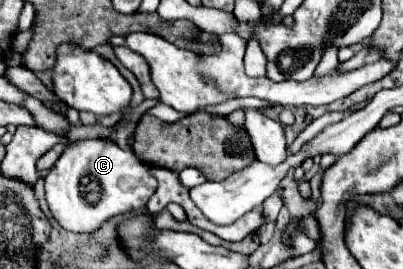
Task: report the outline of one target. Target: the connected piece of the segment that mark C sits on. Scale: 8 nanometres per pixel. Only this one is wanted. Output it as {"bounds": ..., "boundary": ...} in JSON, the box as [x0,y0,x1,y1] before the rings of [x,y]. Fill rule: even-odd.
{"bounds":[45,140,157,232],"boundary":[[[79,140],[65,148],[45,176],[49,210],[53,218],[71,232],[91,232],[113,216],[143,208],[155,188],[157,180],[149,174],[149,166],[141,164],[132,150],[121,150],[117,144],[101,140]]]}

